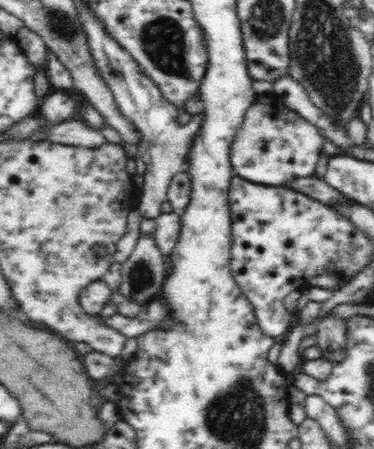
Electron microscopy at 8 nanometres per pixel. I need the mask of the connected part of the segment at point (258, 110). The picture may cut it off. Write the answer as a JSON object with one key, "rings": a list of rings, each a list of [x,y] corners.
{"rings":[[[256,95],[235,134],[230,149],[234,175],[250,183],[266,187],[287,187],[298,178],[314,177],[324,141],[318,127],[288,109],[280,96]]]}

